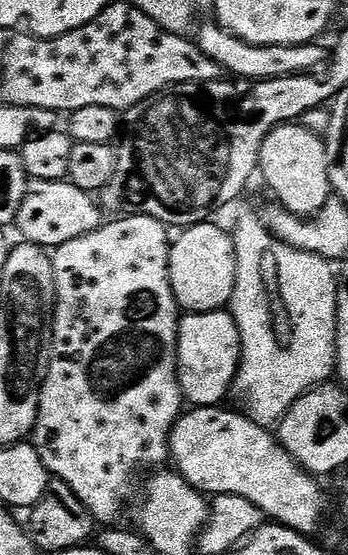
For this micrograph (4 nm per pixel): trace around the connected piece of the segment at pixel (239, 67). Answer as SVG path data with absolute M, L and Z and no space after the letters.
M208 21L203 28L198 28L197 42L201 53L213 61L217 61L228 76L238 77L243 81L258 81L260 79L276 79L286 75L301 75L308 71L322 68L328 62L329 51L318 42L292 47L258 47L252 43L241 41L235 35L230 35L223 27L214 21Z

